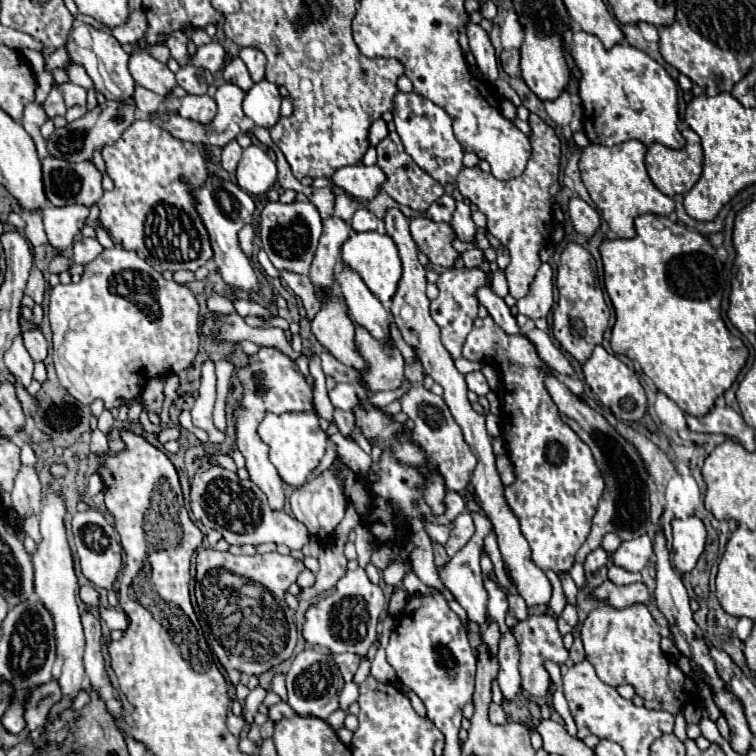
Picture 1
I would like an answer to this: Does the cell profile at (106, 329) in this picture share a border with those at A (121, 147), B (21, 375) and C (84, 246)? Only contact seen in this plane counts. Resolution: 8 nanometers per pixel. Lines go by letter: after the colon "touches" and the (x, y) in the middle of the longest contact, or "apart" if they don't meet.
A: touches (139, 256)
B: apart
C: touches (95, 258)

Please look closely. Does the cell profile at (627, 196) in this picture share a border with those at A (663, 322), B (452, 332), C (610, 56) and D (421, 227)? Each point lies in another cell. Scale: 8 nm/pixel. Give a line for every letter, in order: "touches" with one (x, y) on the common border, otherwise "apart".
A: touches (634, 225)
B: apart
C: touches (621, 142)
D: apart

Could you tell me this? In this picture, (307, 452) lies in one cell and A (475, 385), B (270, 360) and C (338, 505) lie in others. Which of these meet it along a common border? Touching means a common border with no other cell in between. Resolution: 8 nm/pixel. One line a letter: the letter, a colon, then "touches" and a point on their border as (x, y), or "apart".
A: apart
B: touches (266, 443)
C: touches (304, 483)

